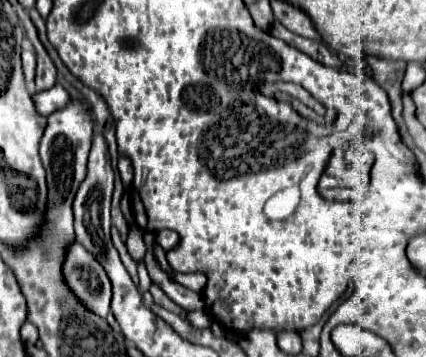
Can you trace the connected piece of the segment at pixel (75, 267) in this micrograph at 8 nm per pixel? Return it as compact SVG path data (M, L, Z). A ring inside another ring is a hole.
M78 242L66 246L62 276L72 294L96 316L106 318L110 312L112 284L104 266Z

